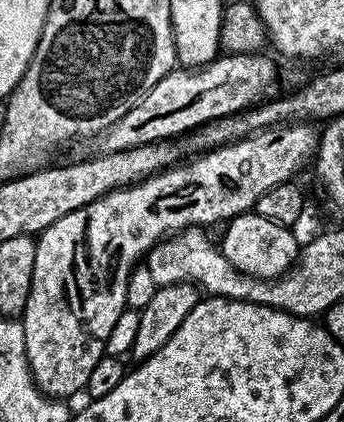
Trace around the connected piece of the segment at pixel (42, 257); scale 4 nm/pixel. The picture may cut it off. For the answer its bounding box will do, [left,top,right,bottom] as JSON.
[23,122,318,398]

